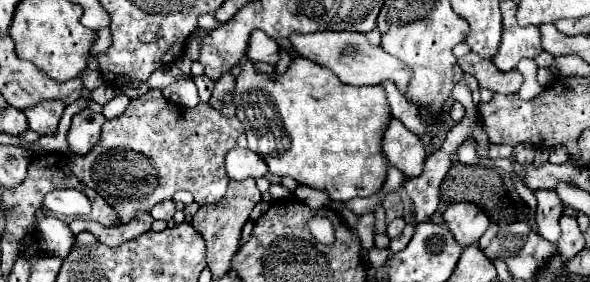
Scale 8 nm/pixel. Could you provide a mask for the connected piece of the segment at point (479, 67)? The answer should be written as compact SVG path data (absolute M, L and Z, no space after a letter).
M468 53L468 55L460 57L458 65L462 67L462 71L474 75L482 89L490 89L494 93L512 95L512 93L518 93L518 89L522 85L520 71L512 69L508 73L502 73L496 69L496 65L490 59L484 59L476 53Z

